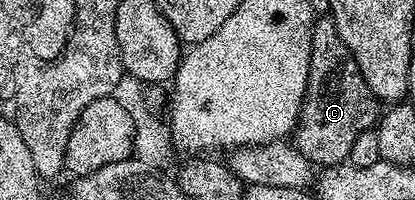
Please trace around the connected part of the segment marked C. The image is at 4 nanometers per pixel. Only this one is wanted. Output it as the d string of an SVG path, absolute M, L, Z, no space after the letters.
M331 17L316 18L311 27L311 64L307 92L299 121L293 132L293 146L316 168L337 167L351 158L353 141L378 124L381 103L370 91L353 53L338 36Z

